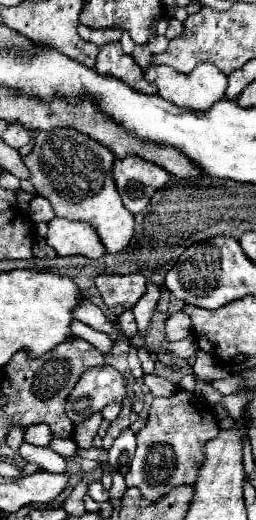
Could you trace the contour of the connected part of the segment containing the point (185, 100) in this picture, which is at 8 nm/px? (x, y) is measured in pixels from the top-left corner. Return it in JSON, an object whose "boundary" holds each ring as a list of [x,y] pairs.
{"boundary":[[[151,64],[143,70],[143,76],[149,82],[155,82],[159,88],[159,94],[183,108],[191,108],[191,110],[207,110],[211,108],[217,100],[221,100],[225,96],[227,90],[227,76],[223,72],[219,72],[213,64],[197,64],[197,68],[193,68],[189,74],[177,72],[171,66],[165,64]]]}

